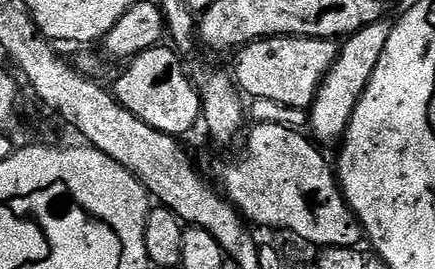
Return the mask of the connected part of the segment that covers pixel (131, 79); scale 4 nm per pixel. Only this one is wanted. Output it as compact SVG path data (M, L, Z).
M163 43L156 45L155 48L149 51L138 53L130 61L126 62L124 69L127 70L116 79L115 85L113 84L116 101L118 101L122 109L137 115L137 119L141 119L141 123L149 123L149 127L153 127L153 131L161 131L170 137L186 138L186 133L195 124L200 124L203 109L202 99L196 89L192 74L189 69L187 73L187 69L183 64L185 64L184 58L179 56L174 48Z

